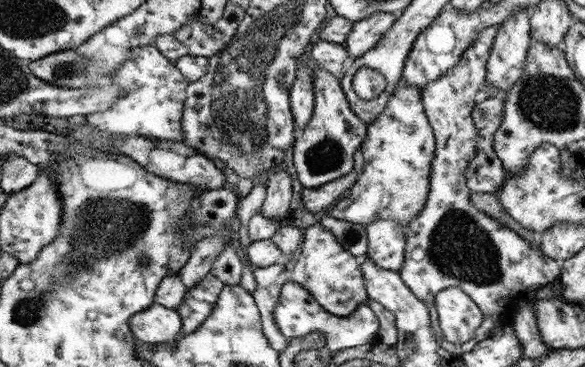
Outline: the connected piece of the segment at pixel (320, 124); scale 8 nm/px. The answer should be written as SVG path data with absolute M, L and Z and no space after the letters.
M307 54L297 58L297 68L309 67L313 71L315 83L315 112L304 130L304 136L295 140L293 161L299 182L307 189L315 189L340 176L350 176L353 172L355 152L361 148L367 134L367 123L363 122L350 108L341 80L327 70L319 68Z

